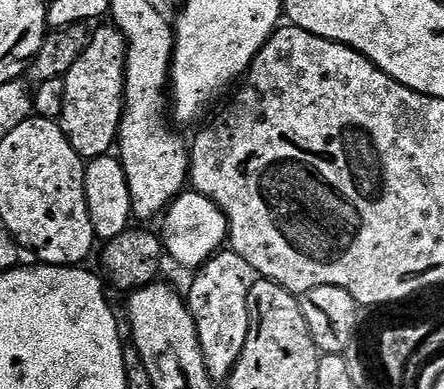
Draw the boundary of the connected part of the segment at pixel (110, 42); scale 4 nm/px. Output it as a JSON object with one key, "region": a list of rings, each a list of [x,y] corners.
{"region":[[[108,23],[104,29],[90,34],[87,45],[73,67],[63,77],[63,111],[66,114],[62,122],[63,134],[74,138],[75,133],[83,133],[87,125],[95,121],[91,113],[104,113],[109,138],[119,134],[118,123],[123,113],[123,85],[126,83],[127,41],[114,24]]]}

